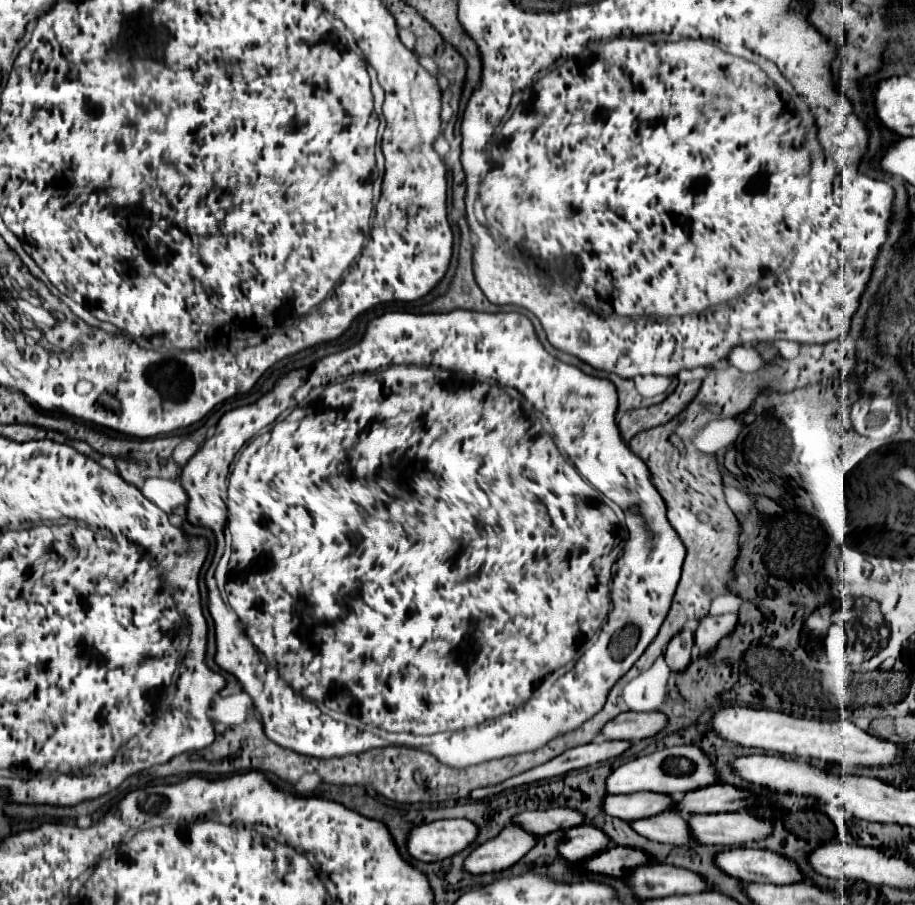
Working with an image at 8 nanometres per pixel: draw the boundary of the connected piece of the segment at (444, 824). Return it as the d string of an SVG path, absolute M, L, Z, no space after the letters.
M435 820L415 826L407 836L407 850L415 860L435 862L467 848L477 836L477 826L469 820Z

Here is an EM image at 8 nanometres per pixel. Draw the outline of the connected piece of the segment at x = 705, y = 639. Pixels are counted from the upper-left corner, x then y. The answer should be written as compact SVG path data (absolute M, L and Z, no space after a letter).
M721 614L721 616L705 616L695 632L695 644L701 654L707 654L723 636L727 636L735 628L737 614Z

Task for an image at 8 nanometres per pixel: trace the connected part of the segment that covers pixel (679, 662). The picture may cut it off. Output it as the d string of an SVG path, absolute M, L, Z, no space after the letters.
M681 630L669 640L669 644L665 648L665 660L671 670L687 668L687 664L691 660L691 646L693 646L691 630Z

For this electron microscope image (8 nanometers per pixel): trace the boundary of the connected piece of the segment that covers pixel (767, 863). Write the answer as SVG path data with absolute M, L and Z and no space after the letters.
M731 848L719 852L715 866L743 882L793 884L803 880L801 872L791 860L761 848Z

